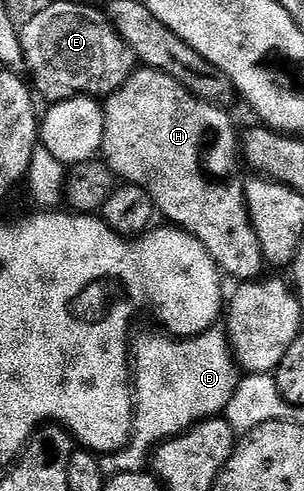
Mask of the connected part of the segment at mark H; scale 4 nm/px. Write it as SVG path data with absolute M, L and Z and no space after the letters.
M145 66L131 74L118 91L105 97L104 111L106 117L100 156L113 170L115 177L127 184L146 188L157 211L161 215L163 212L173 227L182 228L197 238L229 279L231 276L234 282L245 282L261 277L262 268L267 267L267 262L246 209L246 185L244 176L241 176L240 132L234 129L234 120L226 113L229 111L196 98L180 86L176 78L168 78L168 74Z

